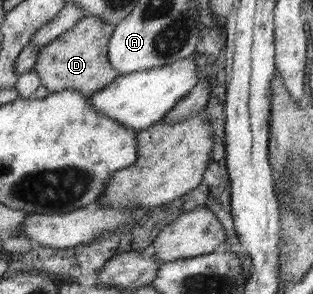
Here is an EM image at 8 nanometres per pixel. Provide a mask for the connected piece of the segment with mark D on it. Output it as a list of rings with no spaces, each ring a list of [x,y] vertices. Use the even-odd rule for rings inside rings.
[[[84,16],[62,36],[44,45],[32,68],[41,77],[42,85],[50,93],[72,89],[85,96],[104,90],[119,75],[108,57],[109,40],[114,27],[114,24],[102,20],[100,16]]]

